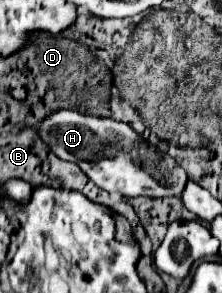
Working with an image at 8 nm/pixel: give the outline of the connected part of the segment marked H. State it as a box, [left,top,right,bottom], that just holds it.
[35,110,187,196]

